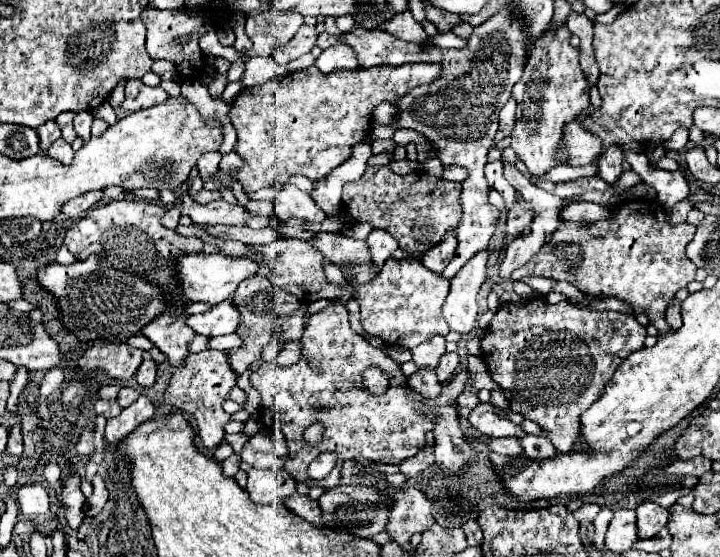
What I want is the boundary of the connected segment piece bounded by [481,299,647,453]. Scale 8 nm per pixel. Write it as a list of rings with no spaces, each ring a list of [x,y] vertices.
[[[529,299],[523,303],[503,303],[499,307],[481,339],[481,351],[493,381],[513,393],[511,411],[521,413],[525,419],[541,425],[555,449],[559,449],[561,453],[571,453],[584,448],[584,444],[576,442],[581,435],[581,413],[601,397],[615,369],[633,351],[643,347],[645,337],[647,329],[635,319],[635,315],[617,311],[593,311],[573,305],[571,301],[551,305],[545,299]]]

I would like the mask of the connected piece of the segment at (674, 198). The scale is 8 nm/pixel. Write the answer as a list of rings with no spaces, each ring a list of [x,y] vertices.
[[[631,155],[631,169],[641,175],[641,179],[657,191],[659,203],[667,209],[675,205],[677,201],[685,199],[689,195],[689,185],[687,179],[681,171],[663,171],[663,169],[653,169],[647,163],[645,155]]]

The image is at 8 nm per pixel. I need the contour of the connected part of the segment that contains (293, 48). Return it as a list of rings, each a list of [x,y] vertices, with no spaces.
[[[301,25],[297,35],[285,47],[273,51],[273,59],[279,65],[287,65],[289,61],[301,57],[301,53],[309,53],[315,45],[317,45],[317,31],[315,31],[315,27]]]

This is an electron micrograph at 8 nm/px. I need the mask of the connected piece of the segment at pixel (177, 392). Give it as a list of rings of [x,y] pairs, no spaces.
[[[207,349],[201,353],[189,355],[189,361],[183,369],[175,369],[171,377],[171,385],[165,391],[165,401],[173,407],[191,413],[197,419],[201,441],[207,449],[217,447],[225,437],[225,423],[231,421],[231,415],[223,411],[223,403],[227,401],[229,391],[237,385],[237,375],[229,365],[227,351]]]

